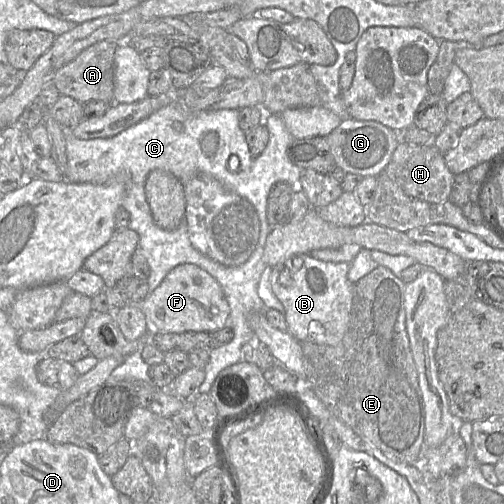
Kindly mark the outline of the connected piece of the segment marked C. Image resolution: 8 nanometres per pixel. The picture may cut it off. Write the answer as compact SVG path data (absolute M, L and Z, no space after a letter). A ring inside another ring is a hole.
M178 94L176 101L112 137L82 139L76 137L70 130L65 130L68 166L66 173L63 174L64 180L76 183L124 184L125 193L121 208L129 213L129 228L139 235L136 250L143 254L149 264L150 274L147 283L150 293L161 284L173 268L186 263L204 269L222 287L230 307L228 325L225 327L231 327L234 336L230 342L209 351L206 376L199 393L209 393L222 370L242 361L241 347L247 341L254 340L248 317L253 312L264 312L266 309L258 295L258 283L267 266L264 261L264 248L268 234L272 230L267 218L270 190L276 182L290 184L293 192L301 189L299 181L301 169L291 162L287 152L295 138L285 126L282 116L265 115L263 124L269 132L269 141L261 154L254 155L249 149L245 132L239 126L238 113L239 111L234 109L191 112L184 103L184 98L180 99ZM154 169L169 171L182 185L199 176L212 177L226 189L249 200L260 220L259 240L249 259L239 266L226 266L194 248L185 221L172 231L156 225L145 193L147 176Z

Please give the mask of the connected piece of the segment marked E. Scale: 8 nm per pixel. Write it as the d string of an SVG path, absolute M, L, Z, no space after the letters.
M378 265L354 284L350 321L342 340L333 346L301 341L301 346L305 383L329 411L385 455L416 464L425 420L406 328L405 286L390 269Z

